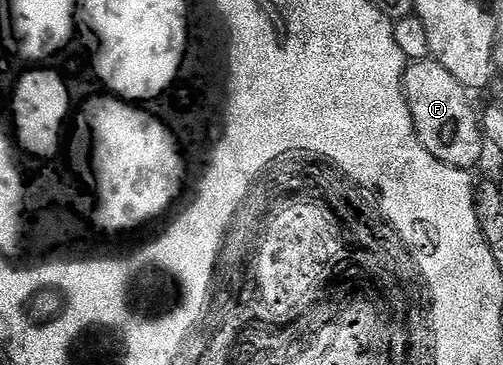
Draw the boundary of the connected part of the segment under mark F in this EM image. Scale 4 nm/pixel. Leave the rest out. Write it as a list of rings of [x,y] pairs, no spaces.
[[[431,59],[409,64],[404,70],[404,93],[412,112],[412,122],[421,143],[442,163],[455,169],[472,171],[486,150],[482,117],[472,106],[469,90],[465,89],[446,67]]]

